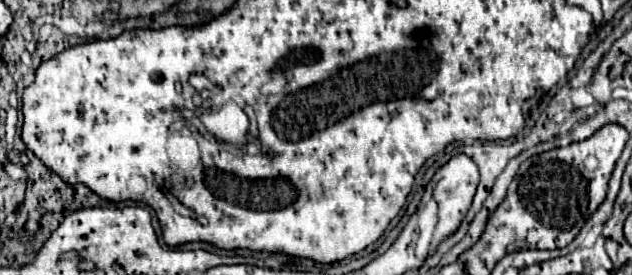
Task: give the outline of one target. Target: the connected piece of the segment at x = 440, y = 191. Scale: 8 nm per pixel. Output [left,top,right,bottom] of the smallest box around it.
[421,153,479,247]

